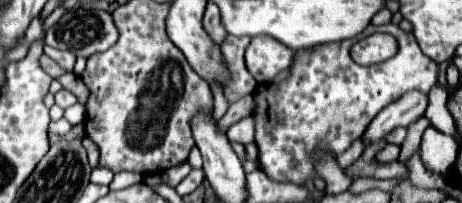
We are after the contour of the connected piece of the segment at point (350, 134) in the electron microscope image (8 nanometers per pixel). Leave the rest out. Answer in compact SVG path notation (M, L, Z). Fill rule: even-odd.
M386 24L386 26L368 26L362 34L342 40L342 42L332 42L324 46L316 46L312 52L298 52L290 76L280 82L280 84L260 84L254 92L254 120L256 120L256 146L258 146L258 158L260 158L260 168L276 182L294 182L294 184L304 184L308 178L316 178L314 172L314 160L312 152L314 150L324 150L332 156L338 156L344 152L352 140L360 138L372 118L390 102L398 100L402 94L408 90L422 90L430 92L430 88L438 82L438 66L434 60L428 60L424 52L420 52L420 46L416 44L416 38L410 32L400 30L396 24ZM376 32L386 32L392 34L398 42L398 52L372 66L360 66L350 58L350 46L370 34Z

